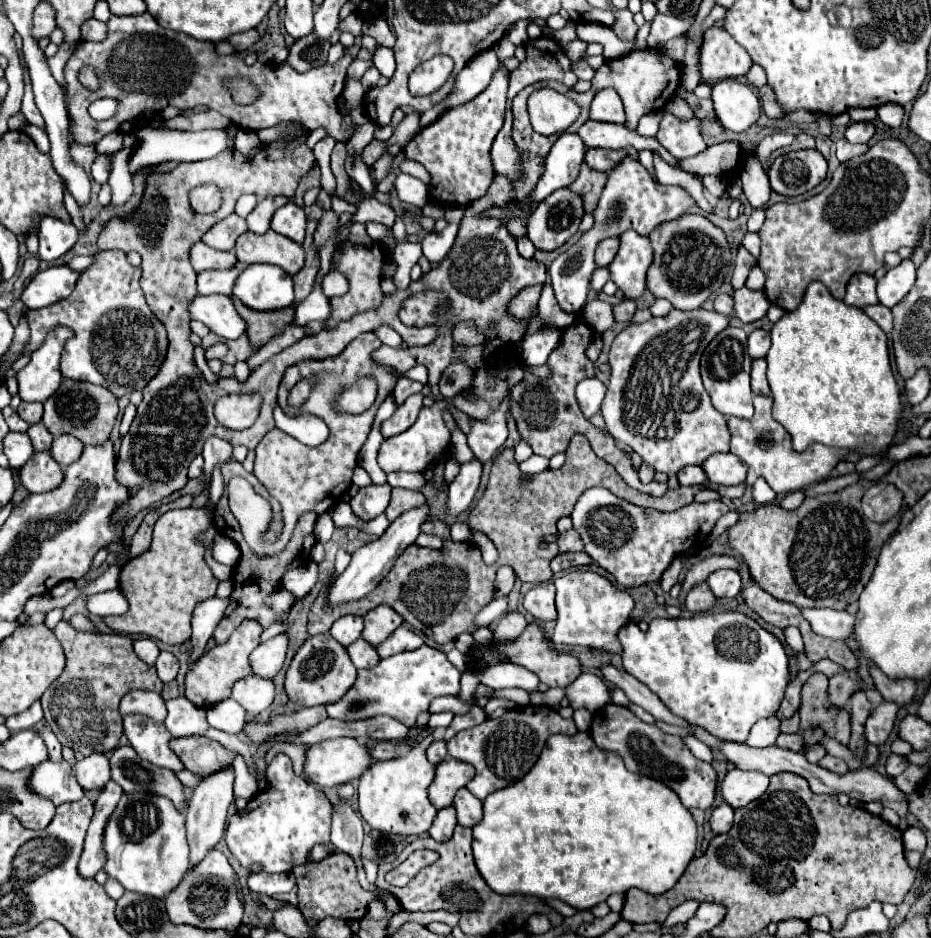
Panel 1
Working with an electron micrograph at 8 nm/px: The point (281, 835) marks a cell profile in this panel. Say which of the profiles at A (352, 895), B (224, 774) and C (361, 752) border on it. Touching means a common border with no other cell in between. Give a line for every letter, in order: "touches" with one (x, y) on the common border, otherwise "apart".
A: touches (298, 865)
B: touches (224, 829)
C: touches (311, 782)

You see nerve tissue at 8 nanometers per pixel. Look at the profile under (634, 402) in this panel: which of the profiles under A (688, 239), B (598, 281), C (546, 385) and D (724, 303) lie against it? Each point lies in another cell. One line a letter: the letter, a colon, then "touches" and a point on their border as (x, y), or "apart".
A: touches (686, 310)
B: apart
C: touches (614, 438)
D: touches (720, 312)

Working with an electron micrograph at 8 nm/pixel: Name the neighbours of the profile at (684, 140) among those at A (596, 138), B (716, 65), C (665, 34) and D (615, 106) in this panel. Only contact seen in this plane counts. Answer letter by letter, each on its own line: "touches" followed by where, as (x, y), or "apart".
A: touches (665, 149)
B: apart
C: apart
D: apart

